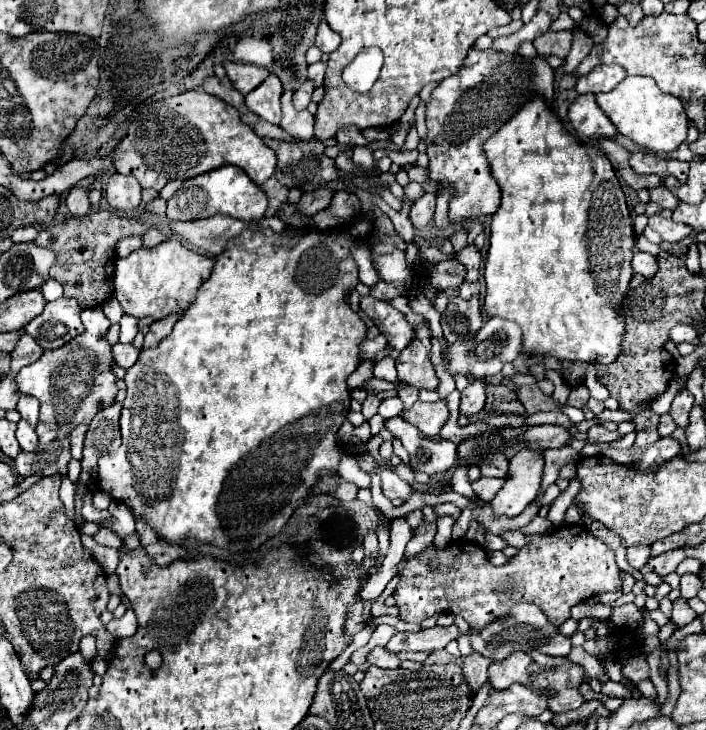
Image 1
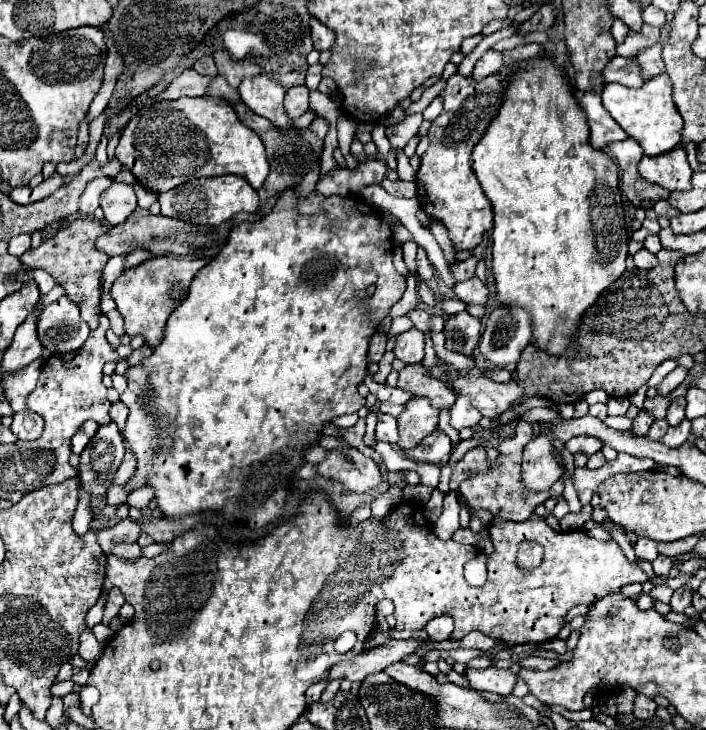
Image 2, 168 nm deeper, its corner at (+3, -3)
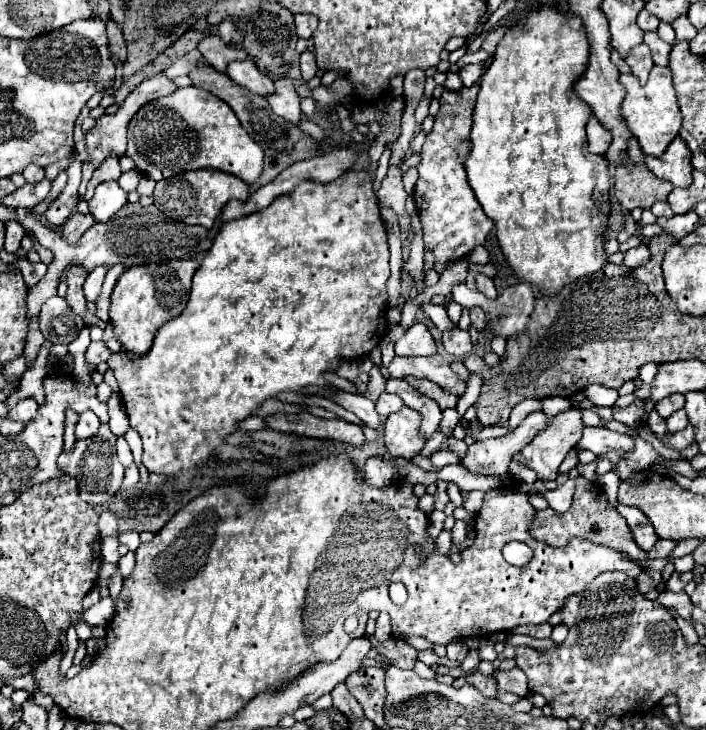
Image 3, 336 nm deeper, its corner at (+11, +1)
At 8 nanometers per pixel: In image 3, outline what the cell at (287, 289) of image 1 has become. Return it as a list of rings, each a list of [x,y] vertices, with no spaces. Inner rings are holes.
[[[350,170],[344,172],[344,176],[320,184],[314,180],[304,180],[300,182],[290,194],[278,196],[270,206],[266,206],[260,212],[230,220],[222,224],[220,232],[216,234],[212,248],[208,250],[202,266],[196,270],[194,280],[192,280],[192,292],[190,292],[190,302],[178,318],[172,322],[166,322],[154,340],[154,346],[150,352],[142,358],[126,358],[124,352],[112,354],[108,360],[108,366],[112,368],[118,384],[120,384],[120,394],[124,400],[126,414],[130,418],[130,426],[140,434],[142,444],[144,444],[144,466],[150,472],[160,472],[166,476],[176,478],[176,490],[186,490],[190,478],[196,474],[200,466],[204,466],[208,460],[212,460],[212,450],[224,442],[228,434],[232,434],[238,428],[238,422],[248,418],[262,400],[274,398],[278,392],[300,392],[304,386],[310,384],[322,384],[322,372],[336,372],[338,362],[342,358],[358,358],[366,354],[362,348],[374,348],[380,344],[382,332],[386,332],[386,280],[390,276],[388,268],[388,234],[384,228],[384,222],[380,218],[380,210],[376,204],[376,196],[372,190],[372,178],[368,172],[358,172]]]

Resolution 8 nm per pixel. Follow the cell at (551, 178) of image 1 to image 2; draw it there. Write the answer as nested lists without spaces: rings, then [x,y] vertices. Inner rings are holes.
[[[534,58],[532,62],[520,62],[520,70],[512,76],[512,82],[508,82],[508,94],[504,96],[500,114],[492,120],[482,140],[474,146],[472,152],[472,168],[482,184],[482,190],[492,202],[494,208],[494,228],[492,228],[492,274],[496,282],[496,300],[500,306],[518,306],[526,310],[532,318],[532,342],[536,348],[552,354],[562,356],[568,350],[574,348],[576,342],[576,330],[582,322],[582,316],[590,306],[596,304],[596,300],[602,296],[602,292],[616,282],[622,272],[626,270],[626,256],[628,256],[628,232],[624,224],[624,212],[622,212],[622,196],[618,188],[618,170],[612,158],[604,154],[604,150],[596,150],[588,144],[588,124],[584,122],[584,112],[580,106],[576,106],[576,98],[572,94],[572,88],[568,86],[566,76],[554,62],[544,58]]]

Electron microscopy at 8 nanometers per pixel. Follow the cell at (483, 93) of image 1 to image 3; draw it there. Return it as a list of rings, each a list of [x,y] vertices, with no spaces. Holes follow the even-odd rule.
[[[478,84],[472,88],[462,88],[460,92],[442,92],[434,128],[422,146],[422,162],[418,166],[420,178],[416,184],[414,202],[424,226],[424,244],[434,254],[434,270],[438,274],[442,274],[448,264],[468,256],[474,246],[484,244],[486,236],[494,228],[494,222],[484,214],[480,202],[476,200],[464,170],[464,162],[472,150],[470,128],[476,106],[476,90]]]

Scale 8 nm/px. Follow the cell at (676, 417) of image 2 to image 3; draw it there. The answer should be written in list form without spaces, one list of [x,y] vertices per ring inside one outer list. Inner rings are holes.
[[[670,394],[670,396],[666,396],[664,400],[656,402],[656,412],[658,412],[662,418],[668,418],[668,416],[674,414],[676,410],[684,408],[684,402],[686,402],[684,394]]]

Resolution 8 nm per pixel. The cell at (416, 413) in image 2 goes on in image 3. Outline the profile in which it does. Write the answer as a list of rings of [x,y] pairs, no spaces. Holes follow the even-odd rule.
[[[408,406],[390,414],[386,420],[386,450],[392,458],[406,458],[420,454],[426,438],[420,432],[420,414]]]

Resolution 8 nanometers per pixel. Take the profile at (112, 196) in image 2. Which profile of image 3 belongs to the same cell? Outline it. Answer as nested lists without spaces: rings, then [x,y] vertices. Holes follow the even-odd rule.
[[[102,182],[96,186],[96,192],[88,206],[96,222],[108,222],[126,202],[126,192],[118,186],[118,182]]]

